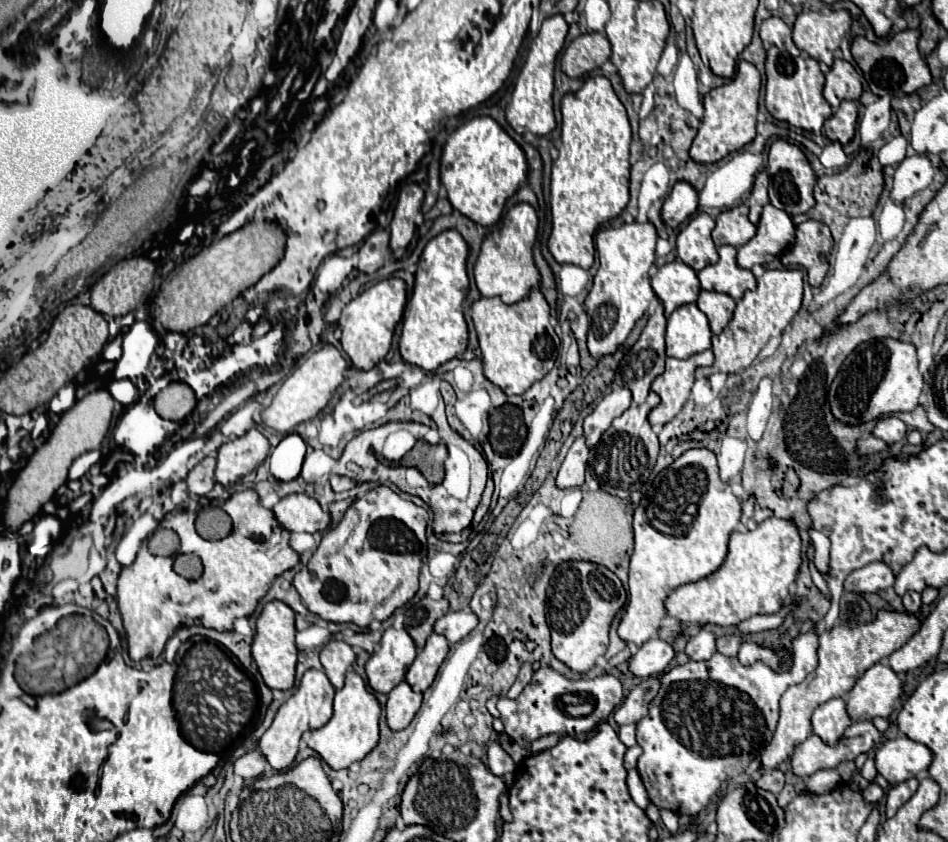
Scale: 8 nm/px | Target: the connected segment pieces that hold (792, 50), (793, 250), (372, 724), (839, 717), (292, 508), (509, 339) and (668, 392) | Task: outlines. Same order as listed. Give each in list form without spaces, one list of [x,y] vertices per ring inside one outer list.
[[[771,16],[771,18],[763,20],[759,34],[761,34],[761,40],[767,40],[769,44],[789,50],[789,54],[793,54],[793,57],[799,56],[799,50],[791,40],[791,28],[781,18]]]
[[[805,220],[795,230],[795,242],[789,250],[781,254],[783,266],[799,266],[805,268],[811,262],[809,282],[811,286],[819,286],[829,270],[829,254],[833,248],[833,238],[829,228],[817,220]]]
[[[349,670],[345,676],[345,686],[335,692],[333,716],[331,720],[317,730],[309,730],[303,734],[303,742],[315,750],[333,770],[347,768],[349,764],[360,762],[369,754],[369,742],[379,740],[379,714],[381,708],[373,694],[367,692],[363,678]]]
[[[835,698],[835,700],[821,704],[813,712],[813,718],[811,718],[813,732],[825,744],[835,744],[849,724],[851,724],[851,718],[849,718],[849,714],[845,710],[845,702],[841,698]]]
[[[289,494],[281,498],[273,514],[277,522],[289,530],[289,532],[321,532],[329,526],[329,514],[321,510],[319,502],[315,498],[309,498],[307,494]]]
[[[533,288],[527,298],[511,306],[507,306],[501,298],[479,298],[471,306],[471,318],[483,354],[483,374],[507,396],[523,394],[533,382],[539,382],[551,372],[559,336],[549,322],[549,304],[539,288]]]
[[[703,350],[697,352],[685,360],[677,358],[667,358],[665,362],[665,372],[657,376],[651,384],[651,390],[659,394],[661,402],[649,412],[649,424],[667,424],[671,418],[677,416],[681,406],[689,400],[691,386],[695,382],[695,368],[697,366],[707,366],[713,364],[713,352]]]

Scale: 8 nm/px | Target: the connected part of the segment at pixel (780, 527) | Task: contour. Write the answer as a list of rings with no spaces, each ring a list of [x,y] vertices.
[[[767,518],[749,532],[733,532],[725,562],[709,576],[677,586],[665,598],[667,616],[683,624],[717,624],[737,626],[755,614],[773,614],[789,598],[789,588],[795,582],[801,564],[801,538],[793,522]]]

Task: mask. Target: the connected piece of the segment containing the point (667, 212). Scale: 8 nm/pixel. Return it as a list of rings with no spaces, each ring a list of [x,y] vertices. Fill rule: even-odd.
[[[681,180],[673,186],[671,194],[667,196],[661,210],[661,218],[667,226],[677,228],[681,222],[693,216],[697,208],[699,208],[699,192],[689,182]]]

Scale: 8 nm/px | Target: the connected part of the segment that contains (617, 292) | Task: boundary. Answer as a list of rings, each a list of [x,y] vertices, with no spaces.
[[[651,222],[601,228],[595,236],[601,266],[595,274],[593,288],[585,298],[585,308],[591,322],[587,346],[593,358],[613,354],[625,342],[635,322],[645,314],[649,302],[655,298],[653,288],[649,286],[649,268],[655,264],[655,242],[657,232]]]

